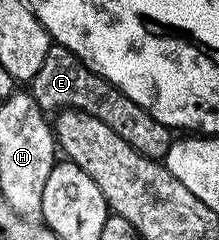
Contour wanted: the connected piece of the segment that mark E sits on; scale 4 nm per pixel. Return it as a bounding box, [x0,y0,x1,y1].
[30,43,174,161]

